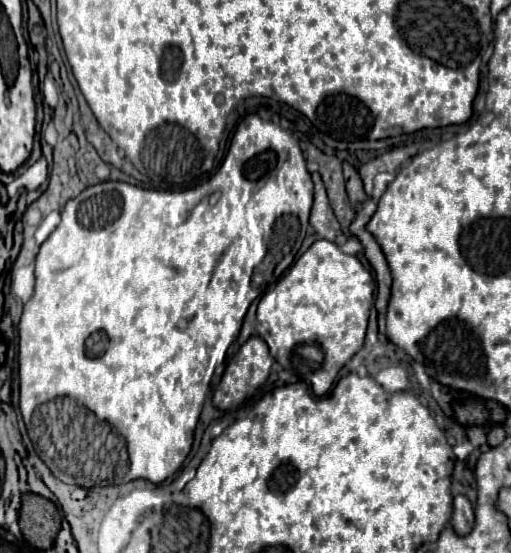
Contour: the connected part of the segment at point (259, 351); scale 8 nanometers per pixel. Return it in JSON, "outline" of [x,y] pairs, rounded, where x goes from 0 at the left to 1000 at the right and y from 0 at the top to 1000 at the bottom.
{"outline":[[[489,609],[442,658],[431,696],[419,707],[419,732],[450,743],[474,732],[528,678],[536,649],[509,609]]]}

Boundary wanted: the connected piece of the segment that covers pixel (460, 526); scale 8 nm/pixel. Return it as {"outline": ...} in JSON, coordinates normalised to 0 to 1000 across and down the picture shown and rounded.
{"outline":[[[892,895],[888,899],[888,924],[885,924],[885,935],[881,935],[881,946],[877,946],[892,967],[916,967],[928,953],[928,920],[916,906],[912,895]]]}

